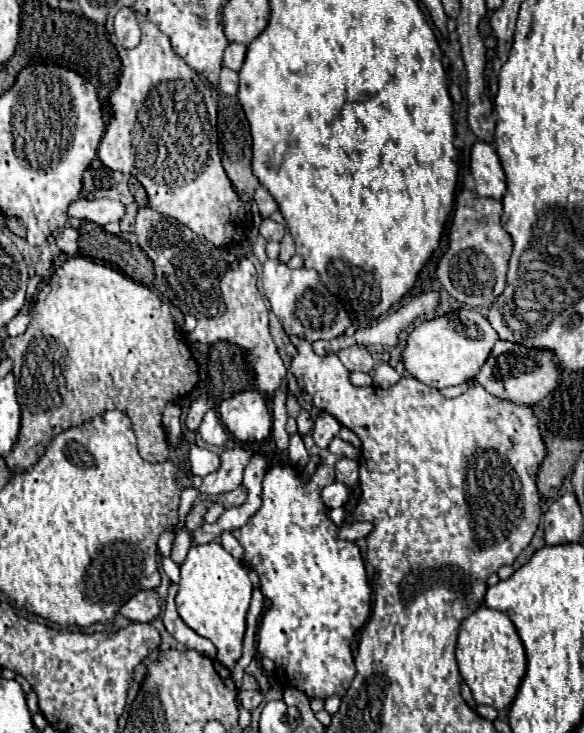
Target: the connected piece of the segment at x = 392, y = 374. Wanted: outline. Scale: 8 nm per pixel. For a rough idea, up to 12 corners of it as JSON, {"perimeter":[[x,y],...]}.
{"perimeter":[[379,365],[373,373],[373,383],[389,389],[399,381],[391,365]]}

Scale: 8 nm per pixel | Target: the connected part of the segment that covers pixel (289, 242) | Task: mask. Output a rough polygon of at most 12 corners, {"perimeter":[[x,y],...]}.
{"perimeter":[[289,231],[281,241],[281,263],[287,263],[295,255],[295,243]]}

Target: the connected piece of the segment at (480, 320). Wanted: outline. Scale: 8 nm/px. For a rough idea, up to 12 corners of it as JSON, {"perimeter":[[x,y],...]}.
{"perimeter":[[459,309],[407,339],[407,371],[429,387],[481,371],[499,335]]}

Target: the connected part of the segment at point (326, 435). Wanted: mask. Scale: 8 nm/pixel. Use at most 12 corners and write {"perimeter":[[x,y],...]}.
{"perimeter":[[327,413],[315,419],[313,441],[325,449],[337,435],[339,421]]}

